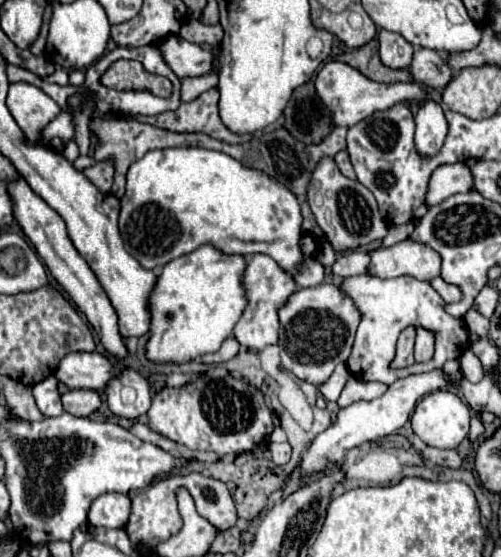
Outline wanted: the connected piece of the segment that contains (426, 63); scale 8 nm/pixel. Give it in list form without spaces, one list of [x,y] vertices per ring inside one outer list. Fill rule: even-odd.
[[[433,49],[415,51],[409,71],[415,81],[421,81],[421,83],[435,87],[435,89],[443,89],[453,77],[453,71],[445,63],[443,55]]]

